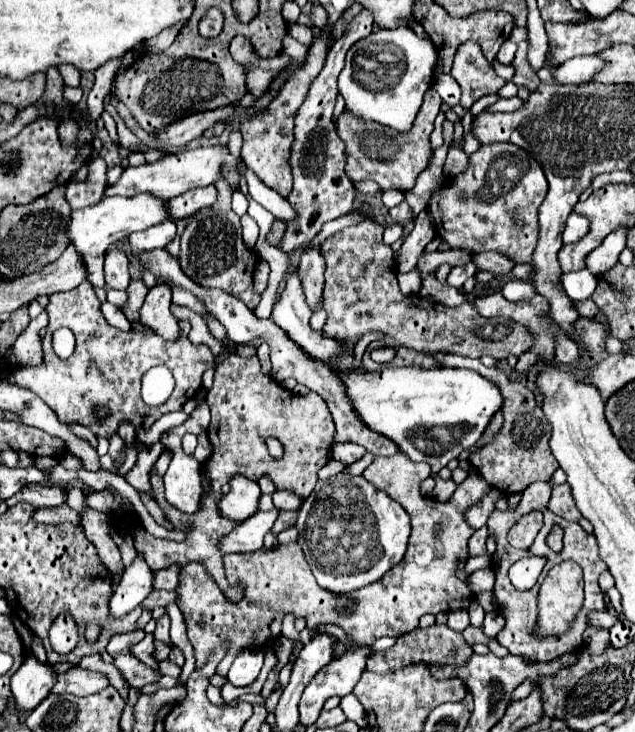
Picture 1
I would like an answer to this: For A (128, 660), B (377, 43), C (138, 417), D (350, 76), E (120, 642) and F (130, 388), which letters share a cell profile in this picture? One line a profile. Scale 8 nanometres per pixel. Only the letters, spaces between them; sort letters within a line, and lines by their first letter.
A
B D
C F
E

